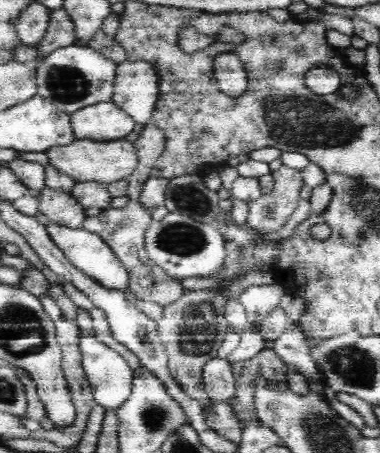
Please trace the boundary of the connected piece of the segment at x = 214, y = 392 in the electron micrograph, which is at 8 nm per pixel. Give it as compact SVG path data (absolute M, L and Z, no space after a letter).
M210 358L203 365L205 390L212 400L222 400L231 406L232 395L235 394L234 373L232 364L224 358Z

